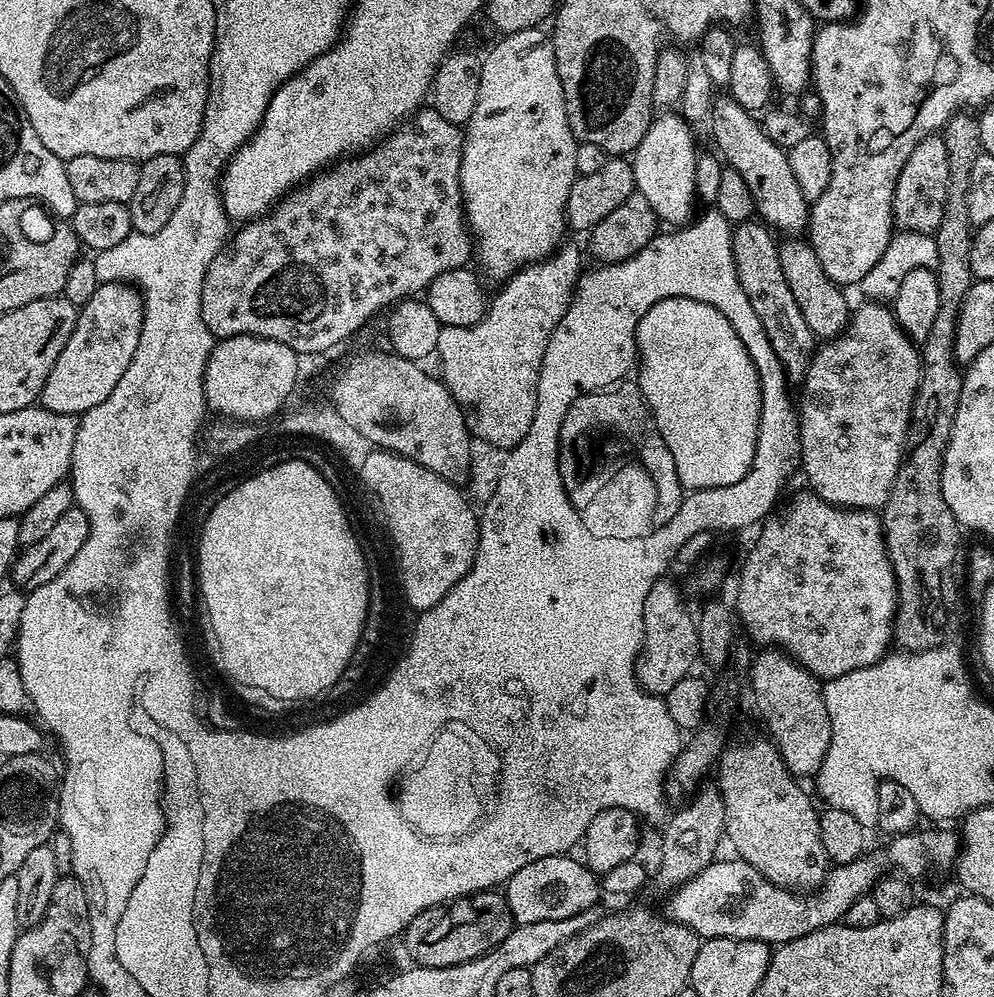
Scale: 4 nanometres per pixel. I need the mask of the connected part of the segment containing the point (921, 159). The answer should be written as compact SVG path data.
M929 138L918 142L918 146L910 153L910 158L906 158L902 174L898 174L892 203L895 227L905 232L935 233L944 217L949 178L950 165L946 162L946 146L943 139Z

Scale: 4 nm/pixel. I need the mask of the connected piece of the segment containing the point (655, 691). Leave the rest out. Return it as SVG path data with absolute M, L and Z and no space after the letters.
M661 578L650 586L650 594L646 594L646 602L642 610L642 626L644 627L644 645L640 647L640 656L636 660L636 677L641 688L651 696L661 698L674 690L682 678L693 675L692 668L701 659L700 632L696 628L697 617L688 613L684 605L684 596L680 588L669 578Z

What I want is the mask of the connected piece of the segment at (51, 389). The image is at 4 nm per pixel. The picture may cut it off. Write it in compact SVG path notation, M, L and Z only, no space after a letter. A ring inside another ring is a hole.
M118 280L100 283L98 290L94 290L94 298L77 311L74 330L40 391L39 407L79 418L94 410L94 406L102 406L110 398L110 390L126 374L134 350L138 350L143 321L144 297L133 285Z

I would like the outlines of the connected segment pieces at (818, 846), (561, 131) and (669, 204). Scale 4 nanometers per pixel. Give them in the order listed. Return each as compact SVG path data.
M771 739L744 740L741 744L729 743L720 754L715 769L714 783L724 807L724 831L726 840L736 847L735 855L750 862L754 870L761 872L767 880L779 888L811 890L820 885L830 871L830 861L822 846L820 812L812 800L795 784L793 773L782 762L780 751Z
M527 28L517 32L507 33L500 41L489 50L488 56L483 57L482 78L478 90L478 106L474 106L474 114L469 118L464 132L464 153L462 154L462 166L460 167L460 193L464 199L464 215L471 235L475 237L474 252L480 256L480 264L496 279L503 282L509 276L527 268L538 260L545 260L551 256L557 248L561 247L560 240L566 233L566 221L564 219L564 207L568 201L568 195L572 189L572 183L576 181L576 167L574 166L574 150L577 146L576 136L570 130L570 122L566 114L566 102L562 94L562 82L558 78L558 66L554 58L552 42L547 31L540 28Z
M660 114L653 119L642 142L631 153L636 191L654 206L657 221L668 226L684 226L693 219L692 207L698 204L696 194L696 140L694 130L679 114Z

